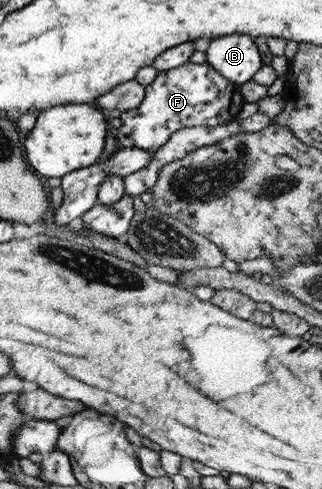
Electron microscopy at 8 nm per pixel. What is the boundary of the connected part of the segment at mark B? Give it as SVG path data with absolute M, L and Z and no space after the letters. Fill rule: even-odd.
M247 35L214 37L204 53L207 65L237 85L249 81L262 65L253 38Z

